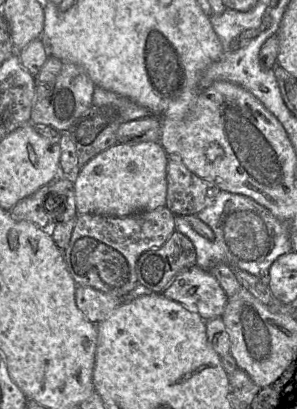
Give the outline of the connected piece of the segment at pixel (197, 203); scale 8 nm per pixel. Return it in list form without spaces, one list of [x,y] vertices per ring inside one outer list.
[[[168,156],[166,207],[176,216],[197,215],[211,205],[221,191],[191,172],[178,156]]]

